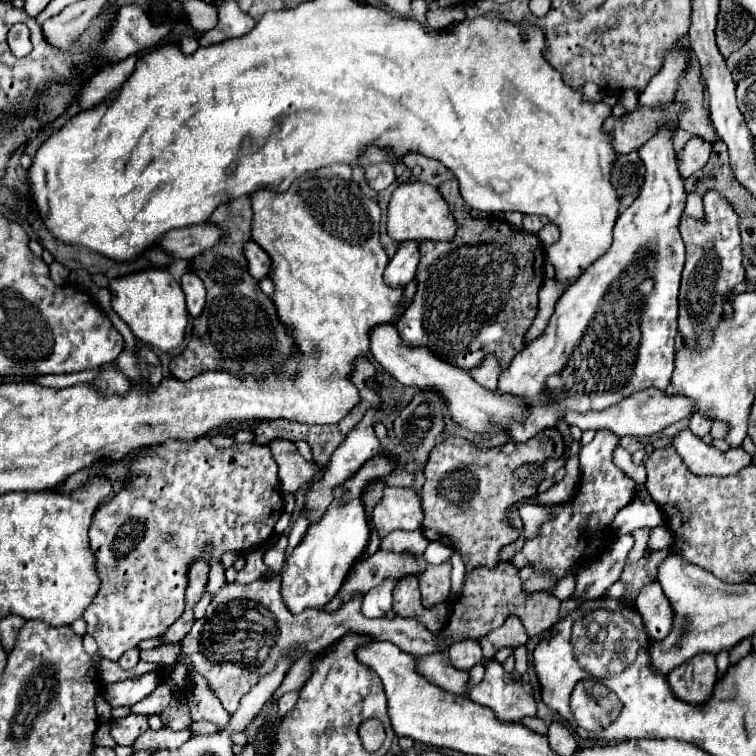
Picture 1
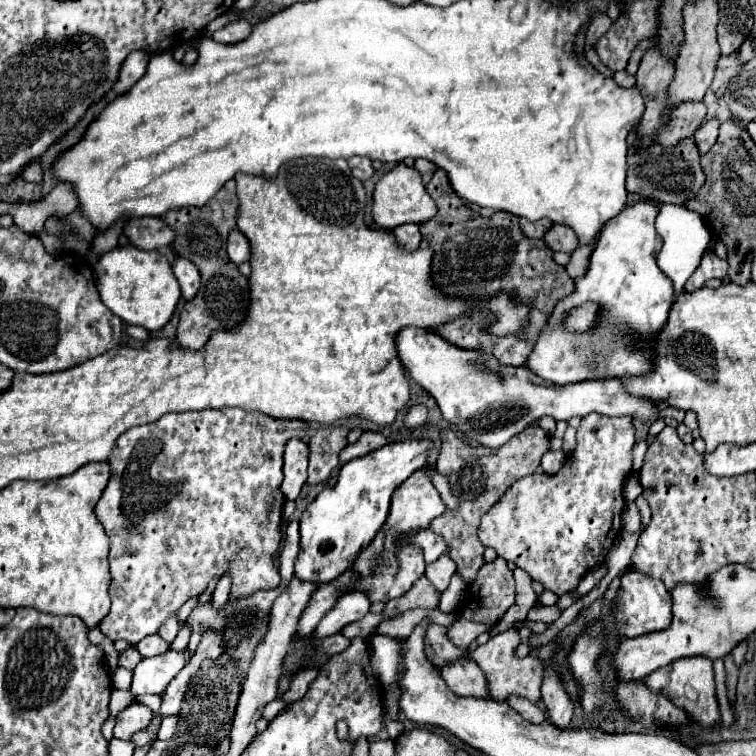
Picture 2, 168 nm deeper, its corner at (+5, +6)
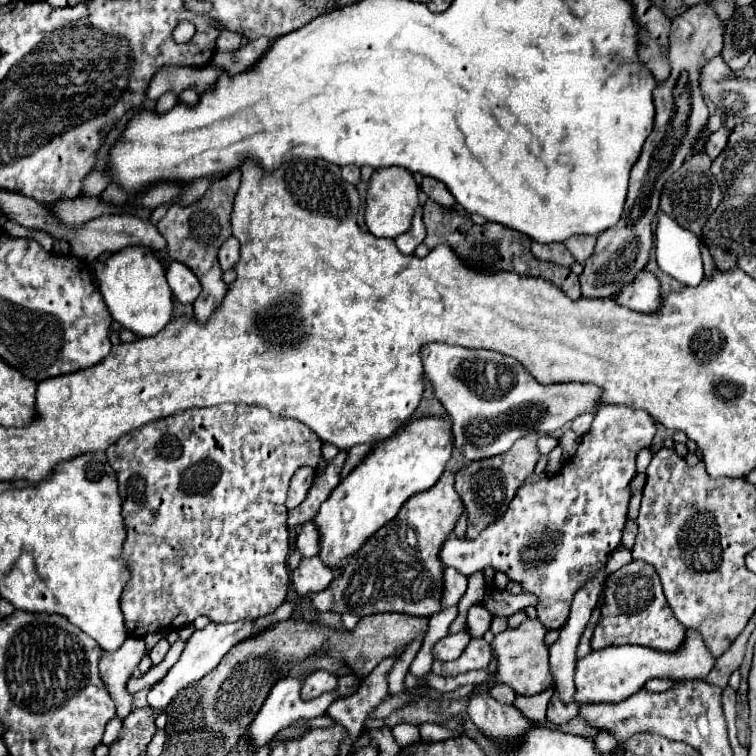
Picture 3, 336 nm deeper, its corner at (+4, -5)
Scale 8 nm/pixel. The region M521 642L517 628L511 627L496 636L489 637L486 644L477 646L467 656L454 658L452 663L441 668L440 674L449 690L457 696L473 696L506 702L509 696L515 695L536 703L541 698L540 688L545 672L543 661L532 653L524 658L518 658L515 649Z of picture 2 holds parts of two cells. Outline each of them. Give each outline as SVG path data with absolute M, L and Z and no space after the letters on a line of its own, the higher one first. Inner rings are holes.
M511 627L496 636L489 637L486 644L477 646L473 652L468 653L467 657L474 660L485 674L492 700L506 702L509 696L515 695L536 703L541 698L540 688L545 672L543 661L532 653L524 658L518 658L515 649L521 642L517 628Z
M467 656L454 658L452 663L441 668L440 674L449 690L457 696L492 699L488 681L481 667Z

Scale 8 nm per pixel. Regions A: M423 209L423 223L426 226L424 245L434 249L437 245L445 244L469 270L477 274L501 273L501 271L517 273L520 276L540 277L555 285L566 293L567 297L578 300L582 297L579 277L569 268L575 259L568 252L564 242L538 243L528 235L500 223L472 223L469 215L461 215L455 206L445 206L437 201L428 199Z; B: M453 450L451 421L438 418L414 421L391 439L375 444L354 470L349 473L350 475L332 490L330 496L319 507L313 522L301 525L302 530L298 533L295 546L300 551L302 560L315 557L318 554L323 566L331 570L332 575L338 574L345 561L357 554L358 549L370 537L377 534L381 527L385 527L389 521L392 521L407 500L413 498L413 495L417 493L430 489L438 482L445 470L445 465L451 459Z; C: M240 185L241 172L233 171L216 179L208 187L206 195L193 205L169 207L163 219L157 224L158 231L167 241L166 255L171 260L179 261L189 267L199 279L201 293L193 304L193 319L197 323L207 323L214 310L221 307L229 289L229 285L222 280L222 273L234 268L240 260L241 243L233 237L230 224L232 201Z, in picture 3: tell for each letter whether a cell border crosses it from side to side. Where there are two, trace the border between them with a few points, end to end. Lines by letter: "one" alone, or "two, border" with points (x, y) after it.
A: two, border (531, 240), (529, 249), (535, 256), (543, 260), (552, 260), (568, 267)
B: two, border (313, 521), (314, 528), (317, 531), (317, 553)
C: two, border (232, 237), (230, 236), (217, 250), (217, 261), (223, 270)

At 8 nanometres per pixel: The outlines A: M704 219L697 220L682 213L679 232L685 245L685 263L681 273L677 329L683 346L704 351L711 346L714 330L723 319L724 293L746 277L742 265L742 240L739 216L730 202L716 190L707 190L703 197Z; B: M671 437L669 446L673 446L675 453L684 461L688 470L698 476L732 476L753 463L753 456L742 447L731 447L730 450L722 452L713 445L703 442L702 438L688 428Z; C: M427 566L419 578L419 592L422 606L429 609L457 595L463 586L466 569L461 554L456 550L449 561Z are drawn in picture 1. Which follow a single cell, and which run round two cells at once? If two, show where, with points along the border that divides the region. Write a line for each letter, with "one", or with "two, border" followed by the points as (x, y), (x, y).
A: one
B: one
C: two, border (450, 561), (450, 593), (452, 595)

